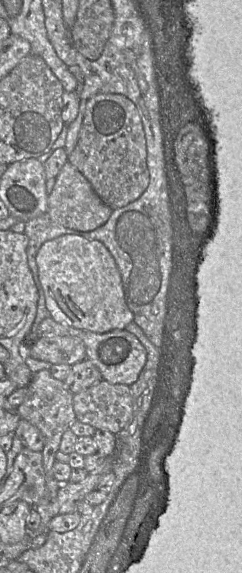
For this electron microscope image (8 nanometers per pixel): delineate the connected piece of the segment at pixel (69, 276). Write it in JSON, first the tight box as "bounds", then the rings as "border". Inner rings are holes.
{"bounds":[36,235,133,333],"border":[[[62,235],[46,241],[36,256],[39,280],[51,318],[77,329],[105,333],[115,329],[125,329],[133,321],[133,314],[127,306],[122,280],[114,258],[103,243],[88,240],[77,235]]]}

